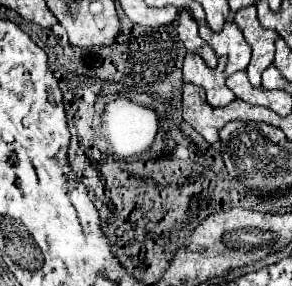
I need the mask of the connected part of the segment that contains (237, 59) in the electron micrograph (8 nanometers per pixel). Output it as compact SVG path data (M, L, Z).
M227 21L219 33L211 31L205 23L201 23L199 35L205 43L213 47L217 55L229 55L229 67L225 67L227 77L241 69L247 69L249 59L251 59L251 47L247 45L241 29L233 21Z

